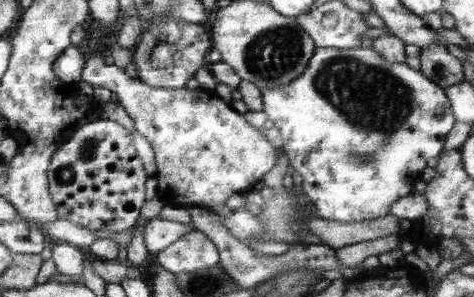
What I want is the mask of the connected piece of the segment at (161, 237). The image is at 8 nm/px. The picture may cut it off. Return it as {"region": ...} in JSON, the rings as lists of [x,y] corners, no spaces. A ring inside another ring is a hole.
{"region":[[[152,218],[142,227],[143,245],[149,255],[159,253],[166,248],[172,241],[189,231],[193,231],[193,225],[184,227],[183,224],[175,221],[165,221],[159,218]]]}

